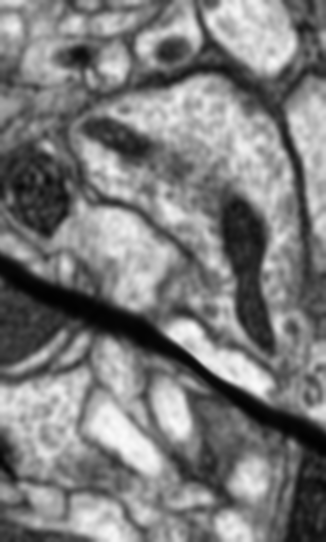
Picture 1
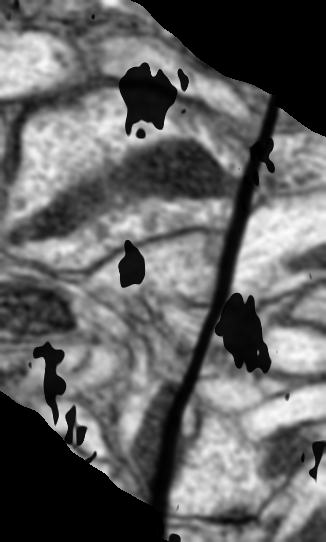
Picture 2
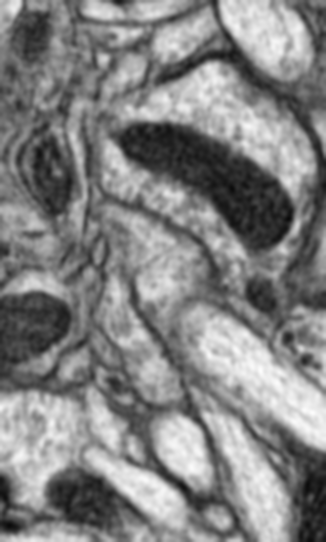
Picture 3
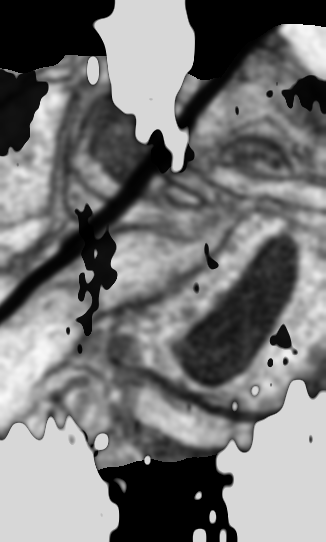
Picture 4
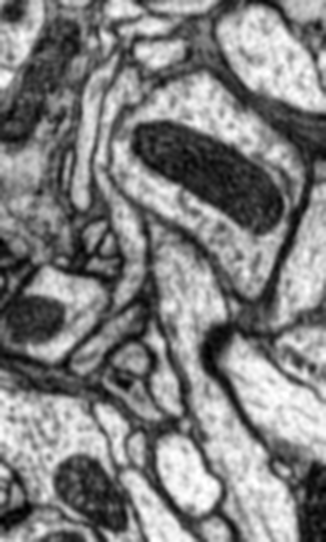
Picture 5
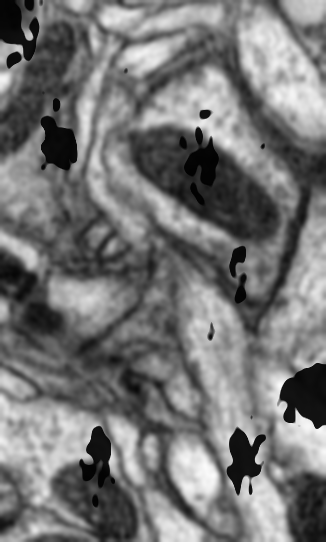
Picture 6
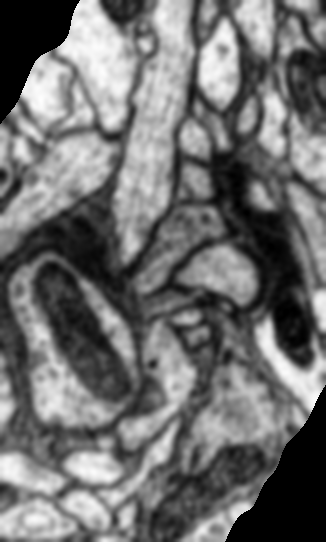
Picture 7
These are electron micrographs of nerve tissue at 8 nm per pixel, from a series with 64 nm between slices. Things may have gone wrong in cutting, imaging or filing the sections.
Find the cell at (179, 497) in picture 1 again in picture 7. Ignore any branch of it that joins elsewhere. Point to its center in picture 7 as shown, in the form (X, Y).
(206, 10)

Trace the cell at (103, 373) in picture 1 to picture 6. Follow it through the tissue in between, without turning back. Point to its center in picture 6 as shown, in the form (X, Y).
(127, 436)

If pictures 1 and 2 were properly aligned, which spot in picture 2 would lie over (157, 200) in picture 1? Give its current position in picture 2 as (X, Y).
(114, 232)

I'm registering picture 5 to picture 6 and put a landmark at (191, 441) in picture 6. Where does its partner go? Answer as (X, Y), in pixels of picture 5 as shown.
(185, 449)

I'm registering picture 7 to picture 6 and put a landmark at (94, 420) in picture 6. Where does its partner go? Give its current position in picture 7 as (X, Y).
(297, 169)

